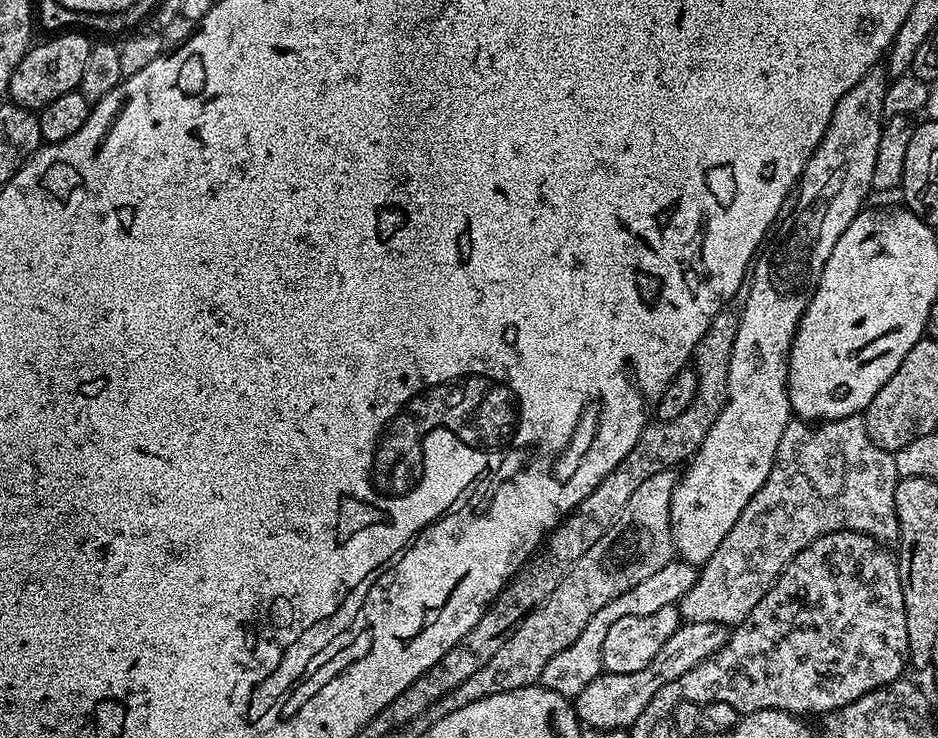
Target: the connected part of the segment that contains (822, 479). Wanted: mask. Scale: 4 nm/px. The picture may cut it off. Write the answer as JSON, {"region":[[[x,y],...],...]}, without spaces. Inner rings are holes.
{"region":[[[863,415],[847,416],[841,420],[826,420],[823,422],[789,423],[788,428],[782,434],[782,442],[778,442],[774,466],[770,470],[766,482],[762,482],[762,490],[758,490],[758,494],[754,494],[754,498],[750,498],[750,502],[746,502],[746,510],[742,510],[742,514],[738,514],[738,522],[734,522],[730,534],[726,534],[726,538],[722,538],[718,550],[714,550],[712,557],[699,569],[694,586],[690,586],[690,590],[686,590],[686,594],[680,599],[678,607],[681,617],[687,622],[718,622],[729,626],[741,624],[752,613],[754,606],[758,606],[758,602],[762,602],[762,598],[774,586],[774,582],[780,577],[786,565],[803,548],[810,546],[810,542],[817,540],[819,536],[825,536],[831,532],[861,532],[881,542],[899,541],[900,527],[898,526],[898,514],[894,506],[894,490],[896,489],[897,479],[895,455],[885,450],[885,448],[879,448],[868,437]]]}

